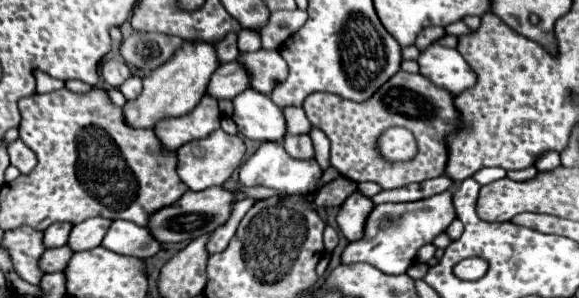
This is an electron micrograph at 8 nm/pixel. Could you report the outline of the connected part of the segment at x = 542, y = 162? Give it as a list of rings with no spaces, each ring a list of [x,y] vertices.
[[[548,151],[548,153],[544,153],[544,155],[540,155],[538,159],[536,159],[536,163],[534,163],[534,167],[538,169],[538,171],[552,171],[552,169],[556,169],[560,165],[560,157],[558,157],[558,153],[554,151]]]

